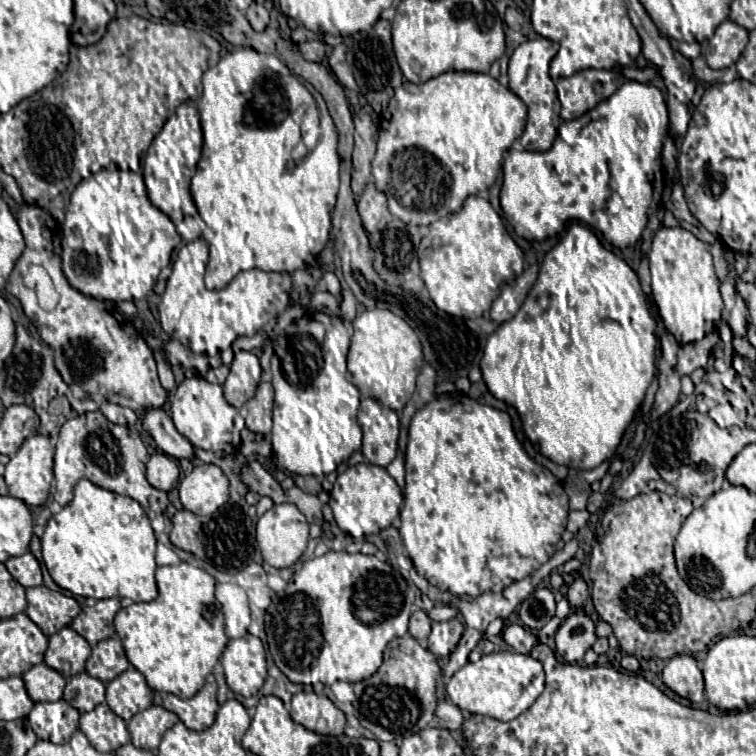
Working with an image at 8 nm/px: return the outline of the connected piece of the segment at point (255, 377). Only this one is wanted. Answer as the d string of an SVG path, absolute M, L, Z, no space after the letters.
M238 351L234 355L230 372L224 383L224 397L230 405L240 409L248 399L254 397L260 383L260 363L250 351Z

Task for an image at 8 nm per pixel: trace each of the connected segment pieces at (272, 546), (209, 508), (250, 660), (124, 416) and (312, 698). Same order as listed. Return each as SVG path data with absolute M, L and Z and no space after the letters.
M292 503L274 505L272 509L268 509L258 519L258 523L256 523L256 541L258 541L260 553L262 553L266 563L270 563L272 567L278 567L278 569L290 567L306 551L306 545L308 545L308 521L298 511L298 507L292 505Z
M214 463L196 465L178 485L184 509L196 515L212 515L222 507L228 501L228 487L228 477Z
M246 635L230 639L222 655L224 675L228 687L244 697L252 697L260 691L266 679L266 651L258 637Z
M104 401L100 405L100 411L108 417L108 421L112 423L120 423L120 425L134 425L138 421L136 413L128 407L120 407L120 405L114 405L110 401Z
M300 691L292 697L290 715L296 723L304 725L308 731L320 735L342 735L346 727L346 715L326 697L316 693Z

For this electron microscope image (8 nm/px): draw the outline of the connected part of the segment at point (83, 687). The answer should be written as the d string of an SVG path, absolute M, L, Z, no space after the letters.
M78 673L68 681L64 689L64 701L84 713L100 705L104 701L104 693L106 687L100 679L94 679L88 673Z

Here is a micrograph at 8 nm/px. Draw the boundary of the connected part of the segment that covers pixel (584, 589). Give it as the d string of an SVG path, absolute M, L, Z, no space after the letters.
M582 577L574 579L574 583L572 583L570 589L568 589L566 599L570 601L570 605L572 605L574 609L582 609L584 603L586 603L586 597L588 597L588 583L586 583Z

